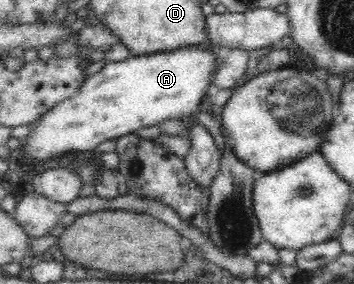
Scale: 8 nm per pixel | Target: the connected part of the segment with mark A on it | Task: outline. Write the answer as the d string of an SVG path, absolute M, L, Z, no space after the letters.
M184 46L176 50L166 52L150 52L150 54L132 55L120 62L108 62L103 70L94 74L91 78L84 80L78 93L69 100L58 104L46 114L38 118L33 131L27 140L26 156L32 161L42 161L54 158L59 154L66 154L70 150L86 152L94 150L100 142L112 140L118 136L124 136L136 132L141 128L156 126L164 120L186 120L193 118L195 122L206 127L218 145L218 150L223 147L226 141L221 132L220 121L213 120L208 112L202 108L202 102L208 93L211 92L214 78L221 68L224 60L218 54L218 48L211 46Z

